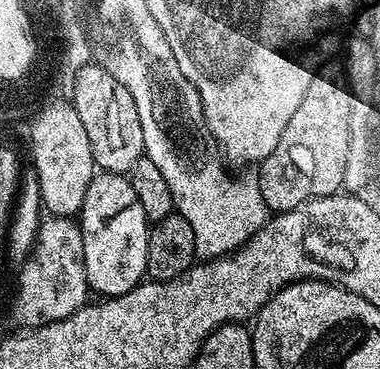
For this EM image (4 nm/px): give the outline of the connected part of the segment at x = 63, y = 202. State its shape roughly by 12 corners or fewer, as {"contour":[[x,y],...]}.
{"contour":[[71,102],[36,123],[43,210],[79,216],[98,168]]}

